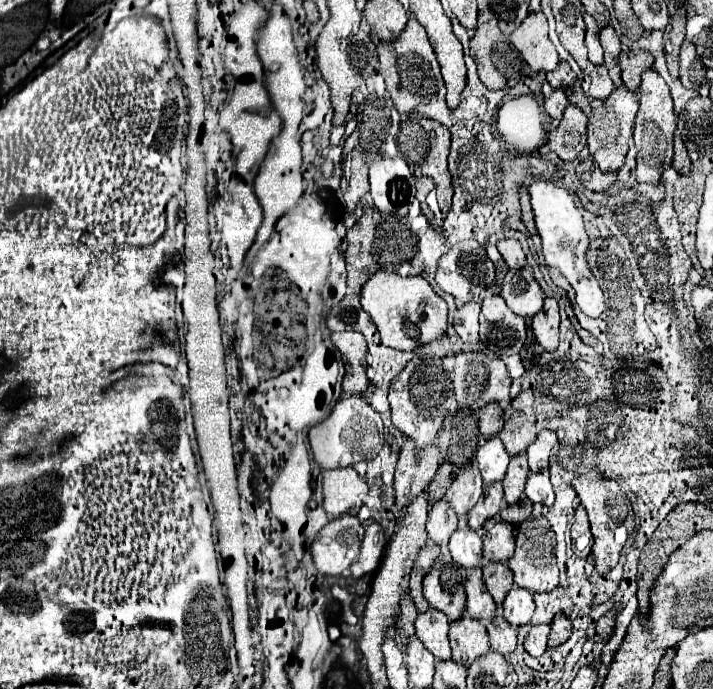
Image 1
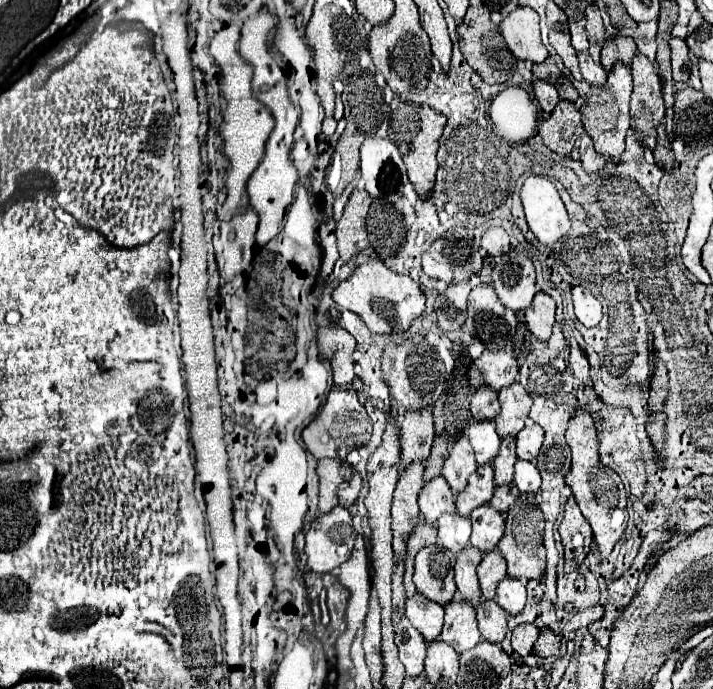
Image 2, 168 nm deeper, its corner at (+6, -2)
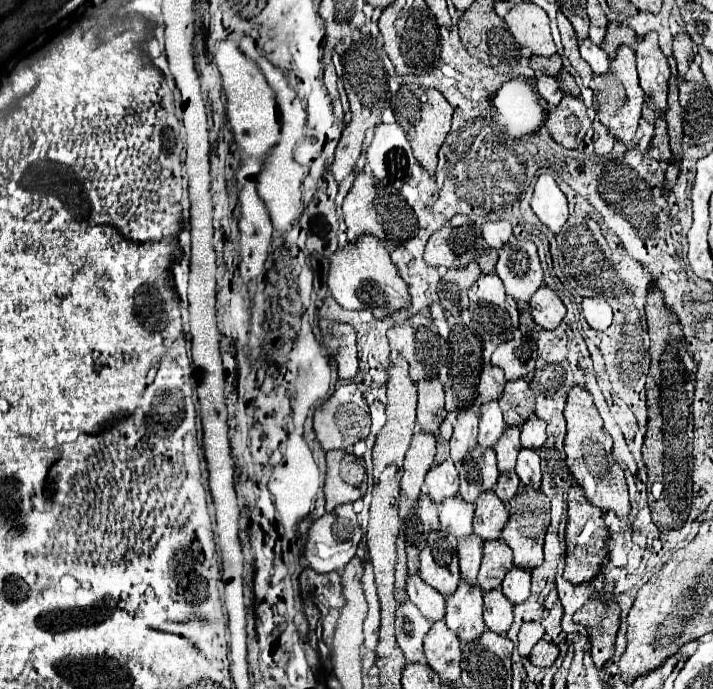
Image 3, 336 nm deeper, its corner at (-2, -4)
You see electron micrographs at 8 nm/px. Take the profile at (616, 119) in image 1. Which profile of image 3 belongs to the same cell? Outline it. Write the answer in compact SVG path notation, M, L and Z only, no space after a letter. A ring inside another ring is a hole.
M619 46L617 56L609 62L609 70L605 74L593 76L591 90L593 90L593 108L599 116L599 120L609 128L609 132L617 140L629 144L639 126L641 108L645 102L645 94L639 86L639 78L637 78L637 70L635 70L635 52L629 46Z

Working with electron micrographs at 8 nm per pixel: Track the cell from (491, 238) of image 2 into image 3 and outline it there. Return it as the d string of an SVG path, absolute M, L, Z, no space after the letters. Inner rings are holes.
M497 220L497 222L485 222L483 224L483 240L495 248L501 250L511 238L511 224L507 220Z

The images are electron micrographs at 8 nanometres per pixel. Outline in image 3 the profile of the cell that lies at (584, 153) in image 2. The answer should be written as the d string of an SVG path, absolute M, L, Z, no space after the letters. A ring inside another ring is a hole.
M597 118L593 120L593 130L595 130L595 134L593 134L593 146L595 146L595 152L597 152L599 156L611 152L613 144L615 144L615 138L609 134L609 130L607 130Z

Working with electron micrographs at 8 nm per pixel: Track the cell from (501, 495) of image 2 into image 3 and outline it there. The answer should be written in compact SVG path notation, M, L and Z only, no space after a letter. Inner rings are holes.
M515 470L499 474L499 480L497 480L497 484L495 484L495 494L497 494L505 504L507 504L509 498L517 492L517 488L519 488L519 478L517 478Z

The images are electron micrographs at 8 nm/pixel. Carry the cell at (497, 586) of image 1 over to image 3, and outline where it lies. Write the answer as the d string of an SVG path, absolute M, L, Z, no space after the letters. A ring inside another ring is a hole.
M501 538L485 542L481 570L479 570L479 578L477 578L479 588L483 592L499 588L505 578L505 572L509 568L513 568L513 556L511 556L509 546L505 546L505 542L501 542Z

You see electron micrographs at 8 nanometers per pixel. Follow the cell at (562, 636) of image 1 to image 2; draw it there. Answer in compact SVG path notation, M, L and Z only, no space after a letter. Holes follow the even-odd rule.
M541 628L541 634L535 642L535 654L539 656L557 656L561 646L561 638L551 628Z

